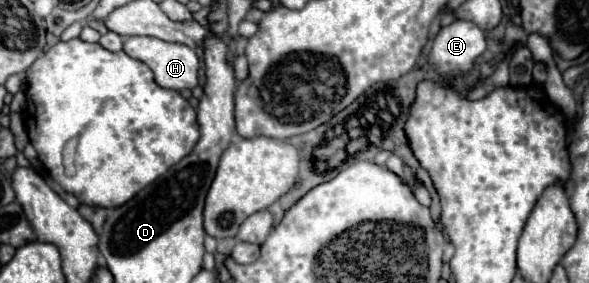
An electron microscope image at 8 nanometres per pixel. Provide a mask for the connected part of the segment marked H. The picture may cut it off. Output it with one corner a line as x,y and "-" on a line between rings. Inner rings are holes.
126,37
124,53
146,63
154,73
154,81
164,89
180,91
180,89
192,89
198,85
198,67
200,67
198,57
196,57
194,49
190,49
182,43
166,43
156,37

